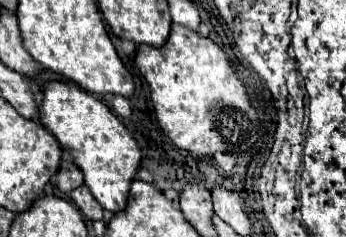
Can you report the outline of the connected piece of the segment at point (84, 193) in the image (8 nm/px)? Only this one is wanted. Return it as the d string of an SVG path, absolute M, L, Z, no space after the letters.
M80 186L76 190L72 190L70 200L74 202L74 206L88 218L88 220L100 220L104 210L102 206L96 202L96 198L90 194L88 186Z

